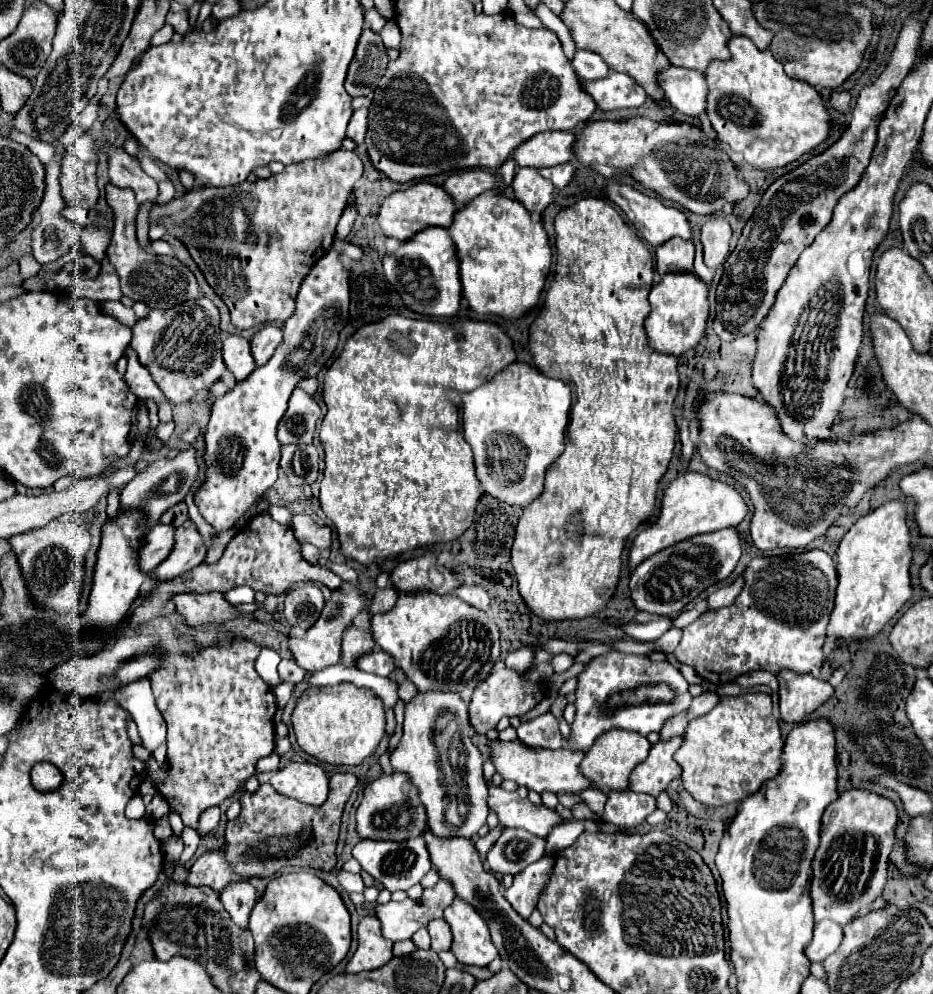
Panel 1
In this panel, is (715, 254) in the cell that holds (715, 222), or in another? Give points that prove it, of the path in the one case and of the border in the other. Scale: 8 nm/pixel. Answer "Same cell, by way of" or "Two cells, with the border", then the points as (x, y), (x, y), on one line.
Same cell, by way of (719, 238)

